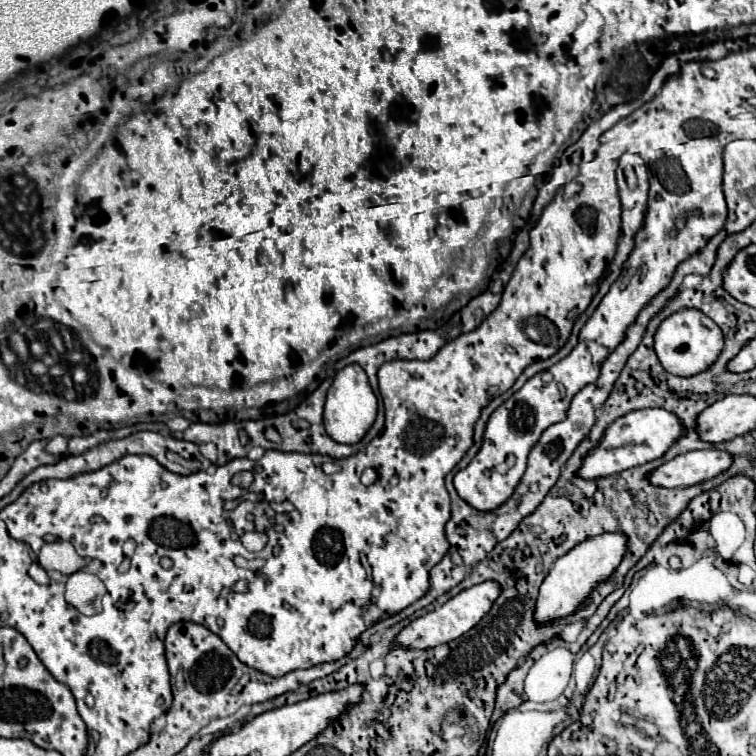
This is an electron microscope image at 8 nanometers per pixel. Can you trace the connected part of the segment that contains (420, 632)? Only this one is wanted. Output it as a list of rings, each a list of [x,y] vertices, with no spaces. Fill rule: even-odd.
[[[484,581],[484,583],[478,583],[470,589],[464,589],[456,597],[448,599],[444,605],[440,605],[434,611],[428,611],[426,615],[414,619],[408,627],[404,627],[398,633],[396,641],[408,649],[430,649],[430,647],[448,643],[452,639],[458,639],[460,635],[470,631],[474,625],[478,625],[478,621],[490,611],[498,593],[502,593],[502,587],[498,581]]]

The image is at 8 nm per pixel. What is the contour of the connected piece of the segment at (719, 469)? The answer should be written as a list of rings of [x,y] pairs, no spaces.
[[[720,449],[688,451],[654,469],[648,479],[662,487],[690,487],[710,481],[732,465],[734,457]]]

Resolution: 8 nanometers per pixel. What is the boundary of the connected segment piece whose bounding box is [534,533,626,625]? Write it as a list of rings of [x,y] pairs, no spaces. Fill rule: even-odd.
[[[602,533],[596,537],[588,537],[586,541],[570,549],[566,555],[558,557],[540,585],[540,593],[534,609],[534,621],[538,621],[538,625],[548,625],[554,619],[562,619],[576,613],[586,603],[594,587],[606,581],[616,571],[624,553],[626,553],[626,535]]]

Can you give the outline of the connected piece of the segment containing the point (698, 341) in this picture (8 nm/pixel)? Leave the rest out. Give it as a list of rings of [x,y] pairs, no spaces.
[[[684,309],[670,315],[660,323],[654,335],[654,349],[662,367],[678,377],[692,377],[706,371],[718,359],[718,353],[722,353],[722,345],[724,335],[720,327],[710,317],[696,309]]]

